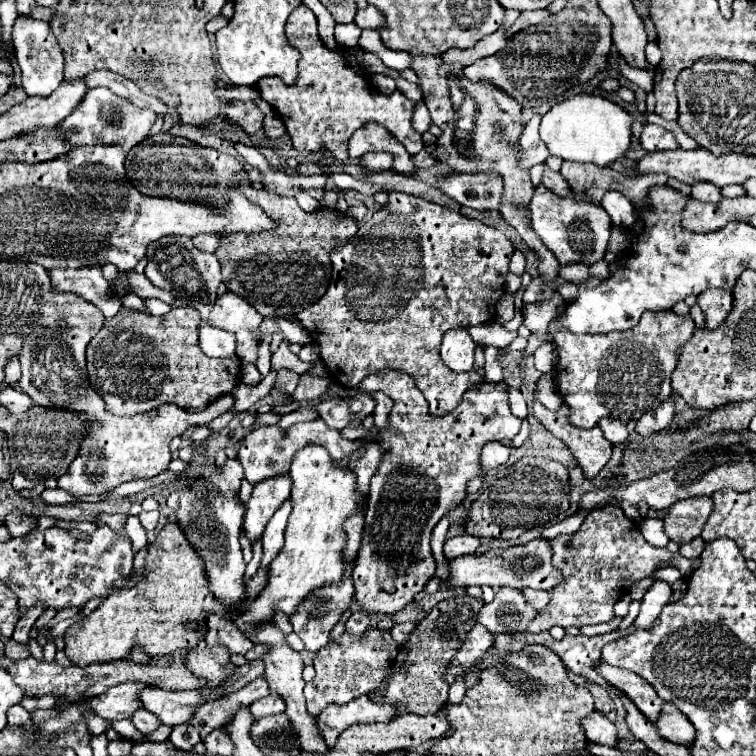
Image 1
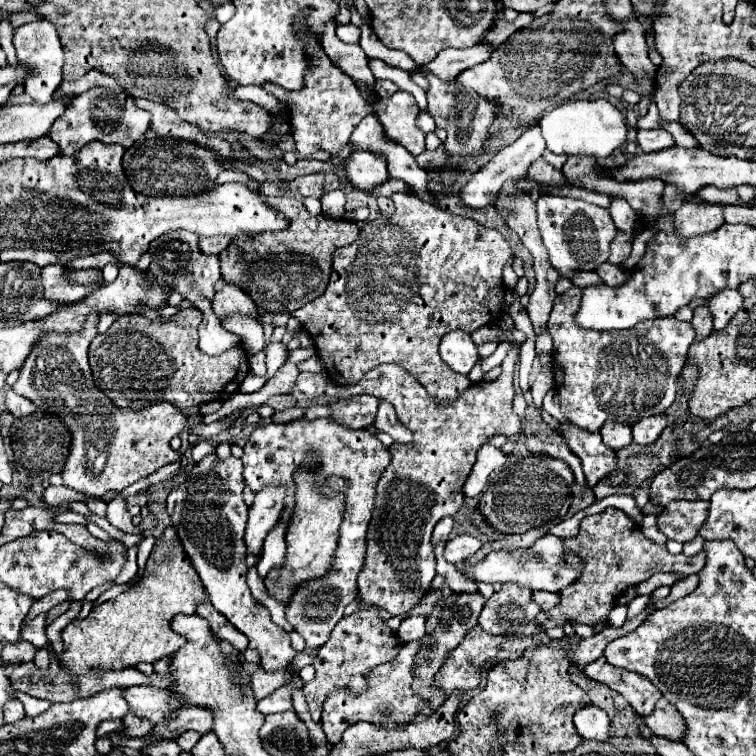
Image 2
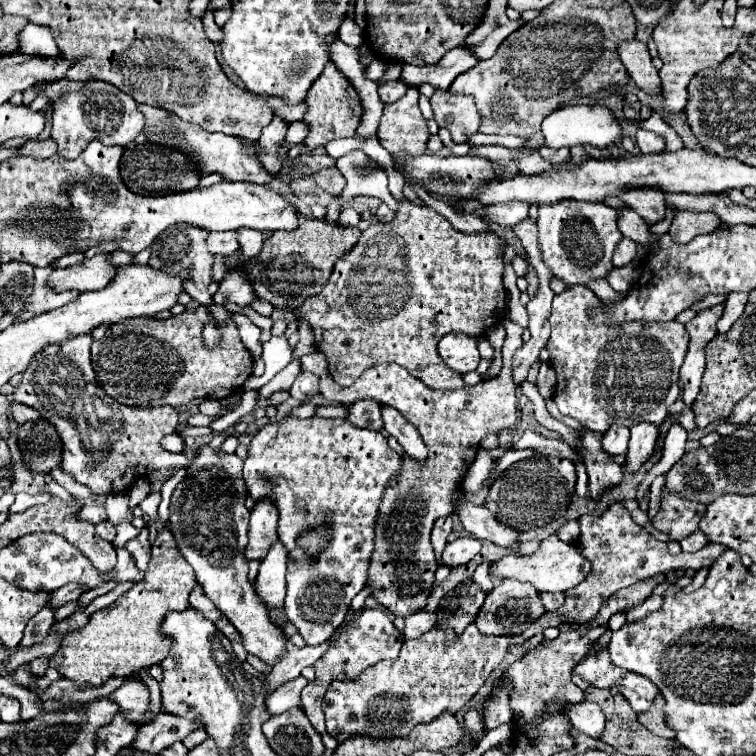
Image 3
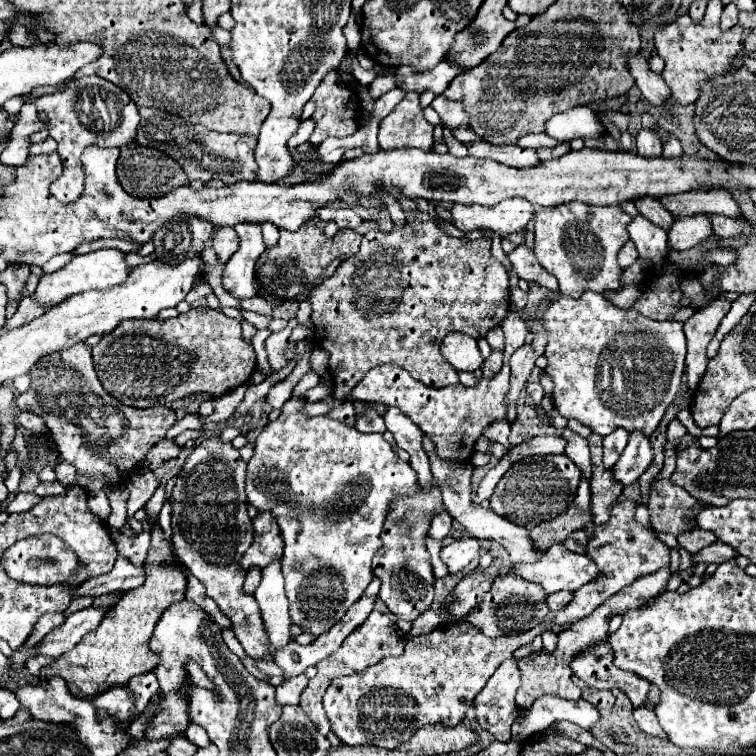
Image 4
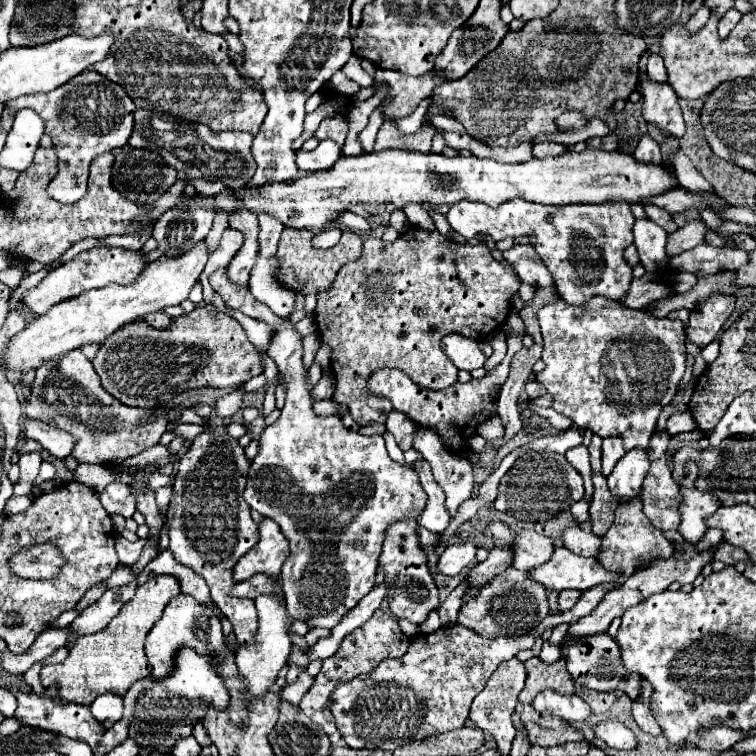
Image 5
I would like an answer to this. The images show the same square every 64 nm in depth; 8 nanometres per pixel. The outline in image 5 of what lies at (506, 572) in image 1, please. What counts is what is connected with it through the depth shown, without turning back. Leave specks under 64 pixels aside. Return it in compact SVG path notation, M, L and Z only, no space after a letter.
M558 546L546 564L526 570L532 580L540 582L546 590L588 590L598 584L616 580L616 574L606 572L596 558L584 558L572 554L564 546Z

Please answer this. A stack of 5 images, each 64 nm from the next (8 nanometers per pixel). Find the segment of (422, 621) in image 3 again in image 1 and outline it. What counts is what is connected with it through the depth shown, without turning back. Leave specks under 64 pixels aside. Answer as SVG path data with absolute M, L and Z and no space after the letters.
M406 622L406 624L396 624L392 630L390 630L390 636L394 638L394 640L398 640L400 638L400 644L404 642L404 638L414 630L414 624L418 624L418 622Z

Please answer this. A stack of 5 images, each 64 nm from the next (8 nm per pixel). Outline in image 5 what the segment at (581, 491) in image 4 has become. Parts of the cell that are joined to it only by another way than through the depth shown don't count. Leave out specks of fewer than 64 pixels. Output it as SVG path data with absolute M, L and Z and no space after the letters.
M584 496L582 500L578 500L578 502L572 506L572 514L576 514L576 518L578 518L580 522L586 522L586 520L588 520L588 504L590 504L590 500Z

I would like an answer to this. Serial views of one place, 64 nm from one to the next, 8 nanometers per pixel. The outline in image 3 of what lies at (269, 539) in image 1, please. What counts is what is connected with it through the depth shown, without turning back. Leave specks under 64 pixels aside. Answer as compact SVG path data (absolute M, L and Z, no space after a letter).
M278 540L268 550L268 556L260 562L260 570L256 576L256 594L268 606L270 620L280 628L282 628L282 622L286 622L286 616L280 614L274 618L272 610L280 608L284 604L286 566L288 566L288 554L284 552L284 544Z

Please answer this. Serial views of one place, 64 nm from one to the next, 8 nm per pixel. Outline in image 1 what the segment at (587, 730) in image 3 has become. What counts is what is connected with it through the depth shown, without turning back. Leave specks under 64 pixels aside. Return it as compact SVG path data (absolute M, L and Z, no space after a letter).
M594 712L590 718L586 718L582 722L582 728L586 732L586 738L594 744L606 744L610 748L618 748L618 732L616 732L616 726L606 718L602 716L600 712Z

